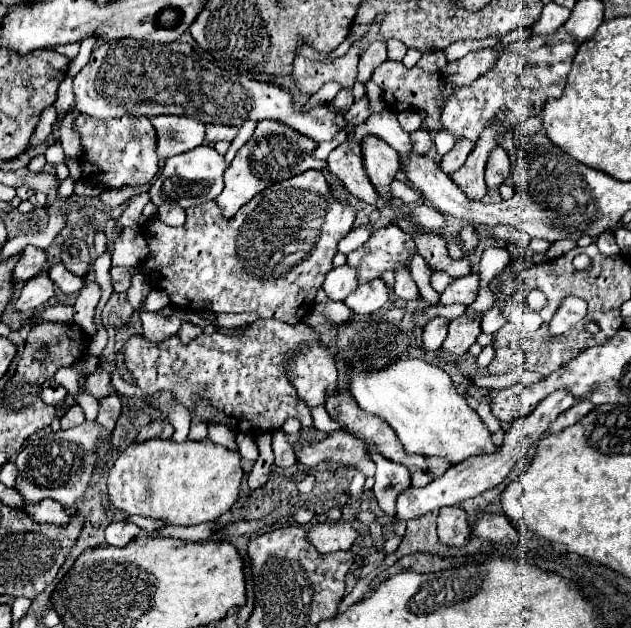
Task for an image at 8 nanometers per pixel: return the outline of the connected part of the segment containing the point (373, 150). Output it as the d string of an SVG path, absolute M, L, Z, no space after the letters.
M367 137L361 143L367 175L379 197L391 199L391 181L399 171L399 153L377 137Z

